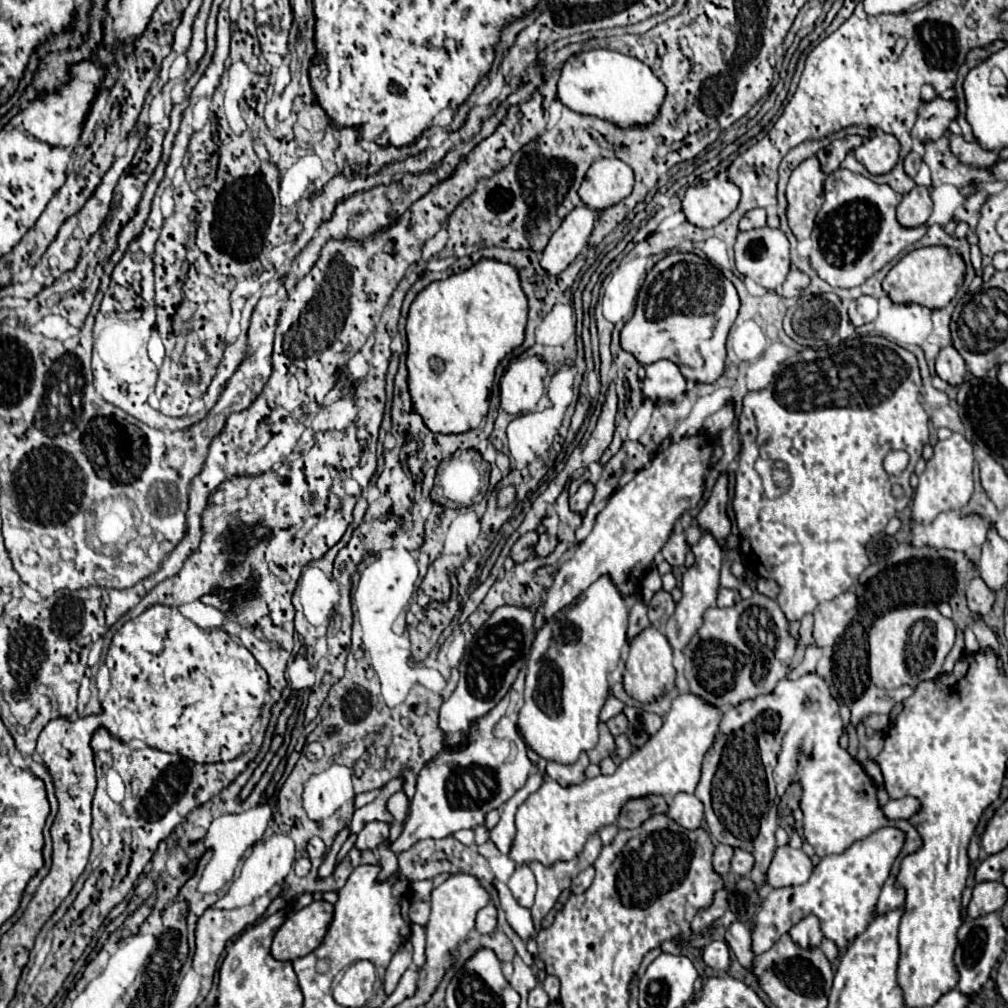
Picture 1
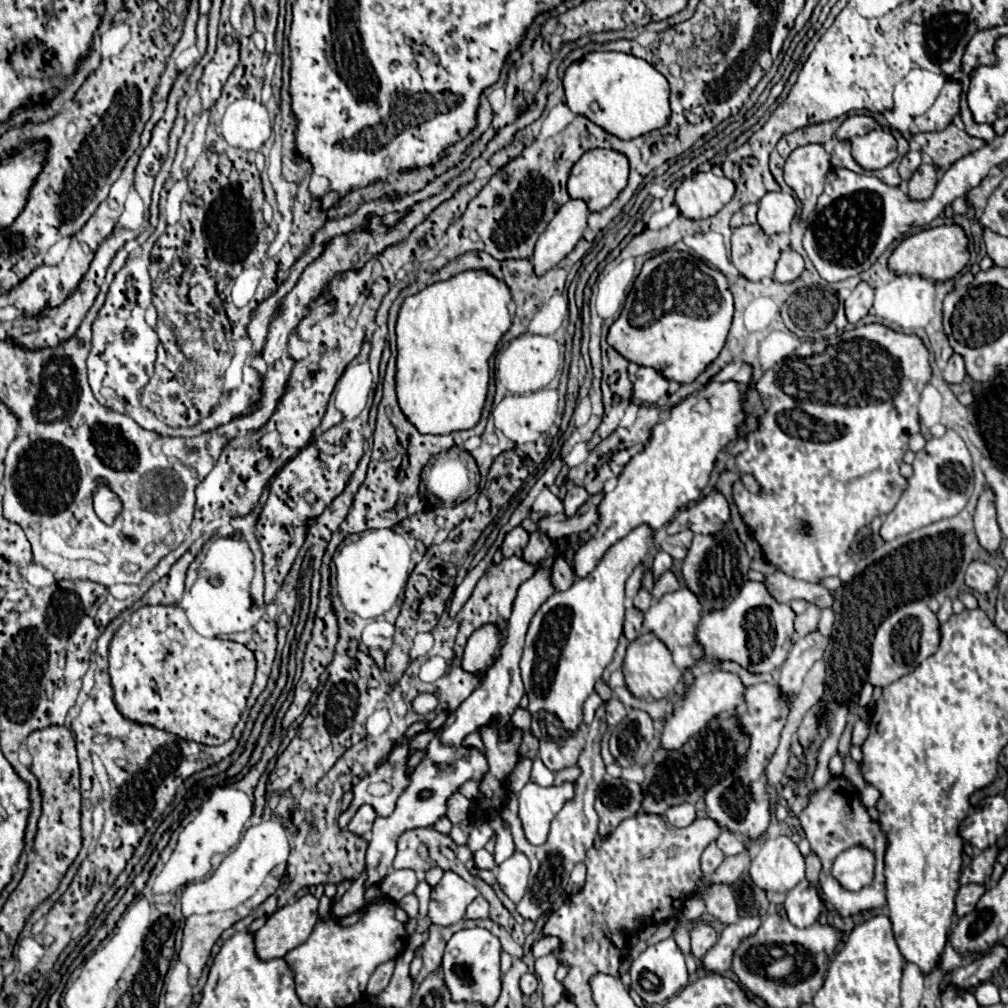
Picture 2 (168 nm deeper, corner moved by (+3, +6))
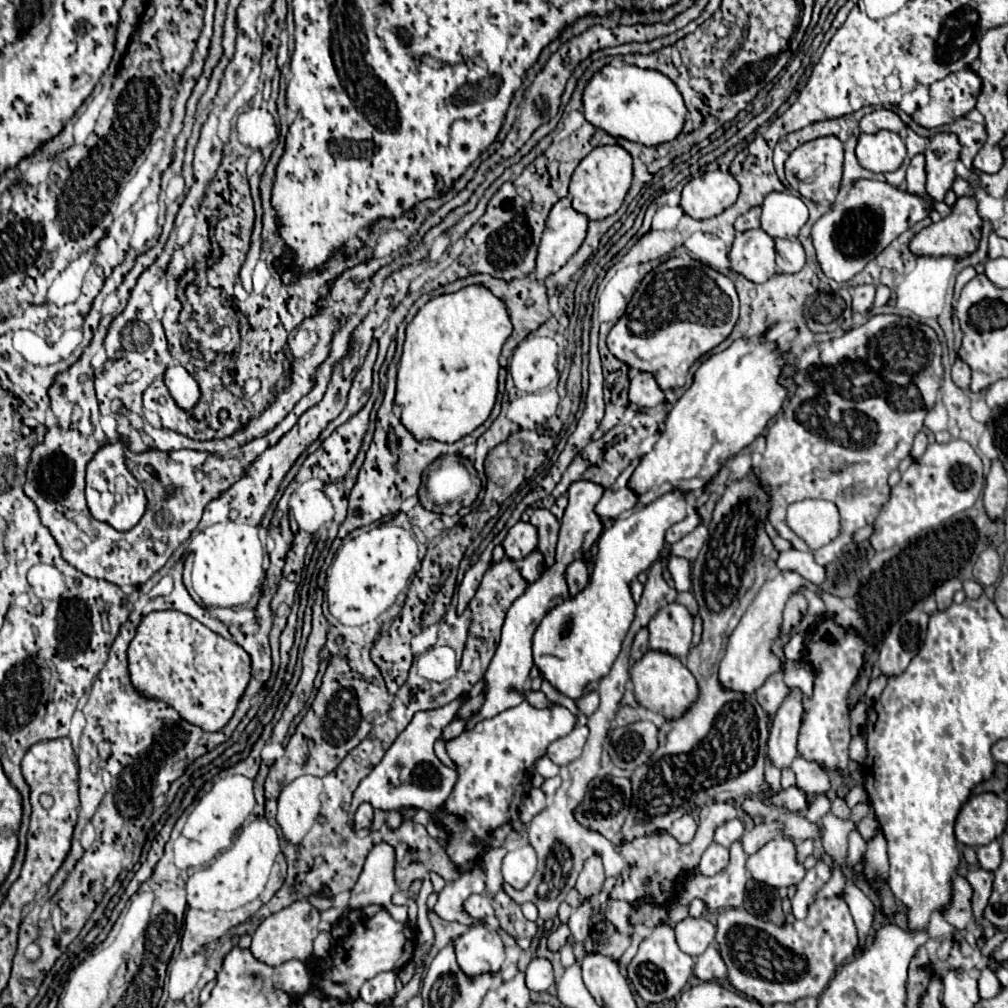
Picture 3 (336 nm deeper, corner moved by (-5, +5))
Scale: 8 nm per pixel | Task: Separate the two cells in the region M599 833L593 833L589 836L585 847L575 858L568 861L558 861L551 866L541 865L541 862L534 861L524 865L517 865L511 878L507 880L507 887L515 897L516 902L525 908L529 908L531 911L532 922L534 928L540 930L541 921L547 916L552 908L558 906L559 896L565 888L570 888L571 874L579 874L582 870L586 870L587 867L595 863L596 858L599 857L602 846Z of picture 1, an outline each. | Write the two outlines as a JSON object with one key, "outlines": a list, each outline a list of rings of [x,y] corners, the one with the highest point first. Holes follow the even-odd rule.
{"outlines":[[[[599,833],[591,834],[583,850],[572,860],[558,861],[551,866],[541,865],[538,861],[529,862],[528,866],[536,879],[534,904],[530,908],[535,929],[541,929],[543,918],[558,906],[557,898],[565,888],[570,888],[571,874],[579,874],[595,863],[604,846],[599,837]]],[[[528,864],[517,865],[506,884],[518,904],[529,909],[533,906],[536,879]]]]}

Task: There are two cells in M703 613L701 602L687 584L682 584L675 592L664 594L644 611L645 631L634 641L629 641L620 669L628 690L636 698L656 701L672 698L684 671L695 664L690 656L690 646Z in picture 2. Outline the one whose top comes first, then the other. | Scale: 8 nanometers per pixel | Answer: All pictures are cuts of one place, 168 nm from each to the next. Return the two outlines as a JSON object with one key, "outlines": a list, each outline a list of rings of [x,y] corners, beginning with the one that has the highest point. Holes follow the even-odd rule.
{"outlines":[[[[682,584],[675,592],[664,594],[660,600],[652,603],[650,608],[644,611],[643,627],[656,634],[666,644],[666,648],[672,653],[674,664],[683,672],[691,669],[695,664],[690,656],[690,646],[694,642],[696,629],[703,613],[701,602],[687,584]]],[[[645,629],[634,641],[629,641],[620,671],[624,675],[628,690],[636,698],[656,701],[672,698],[676,685],[684,673],[674,664],[672,653],[666,648],[666,644],[648,629]]]]}

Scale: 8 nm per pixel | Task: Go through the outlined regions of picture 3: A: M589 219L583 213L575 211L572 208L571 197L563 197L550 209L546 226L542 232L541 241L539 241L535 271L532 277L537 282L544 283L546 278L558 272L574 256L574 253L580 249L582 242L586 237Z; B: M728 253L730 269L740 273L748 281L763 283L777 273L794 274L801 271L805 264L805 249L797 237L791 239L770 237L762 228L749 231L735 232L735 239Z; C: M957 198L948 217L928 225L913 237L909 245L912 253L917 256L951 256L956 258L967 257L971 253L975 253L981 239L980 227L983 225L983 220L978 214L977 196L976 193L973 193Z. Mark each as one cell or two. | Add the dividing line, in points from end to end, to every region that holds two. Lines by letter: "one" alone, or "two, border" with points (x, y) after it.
A: one
B: two, border (774, 238), (774, 262), (778, 272)
C: one

